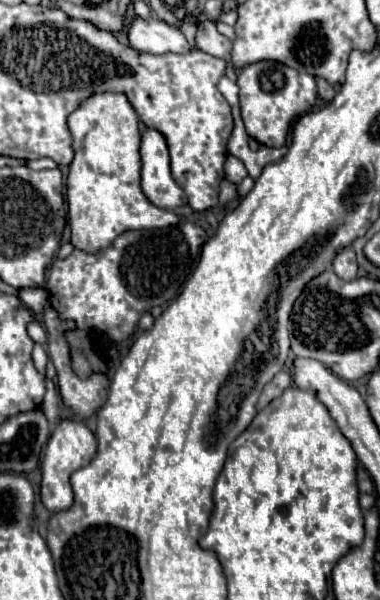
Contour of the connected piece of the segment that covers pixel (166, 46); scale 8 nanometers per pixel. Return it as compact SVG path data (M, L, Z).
M159 18L135 20L127 30L129 42L139 52L167 54L167 52L189 52L191 44L177 26L171 26Z

